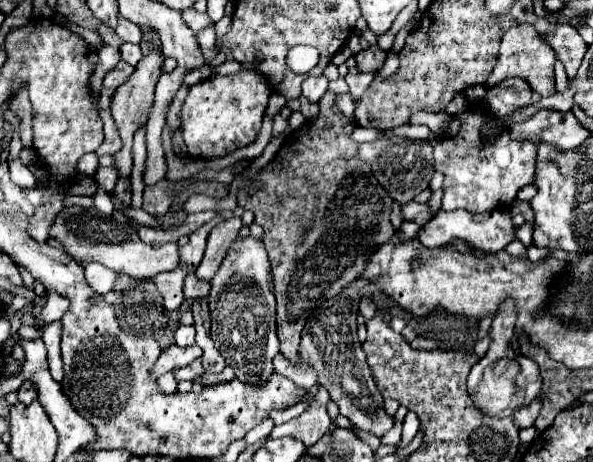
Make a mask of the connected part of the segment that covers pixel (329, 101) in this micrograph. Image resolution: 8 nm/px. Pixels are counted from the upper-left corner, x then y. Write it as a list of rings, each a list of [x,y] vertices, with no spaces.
[[[325,94],[319,106],[321,116],[291,132],[275,160],[271,160],[259,172],[255,180],[261,182],[263,188],[251,192],[249,196],[243,188],[239,190],[239,206],[251,210],[255,214],[255,222],[263,226],[263,244],[273,268],[277,298],[277,336],[281,342],[281,352],[293,364],[297,364],[299,338],[305,328],[309,310],[315,310],[321,302],[333,298],[353,280],[357,280],[373,252],[381,244],[387,244],[395,234],[395,228],[389,220],[393,198],[373,178],[371,168],[355,158],[357,144],[351,140],[351,126],[347,118],[335,106],[335,96]]]

